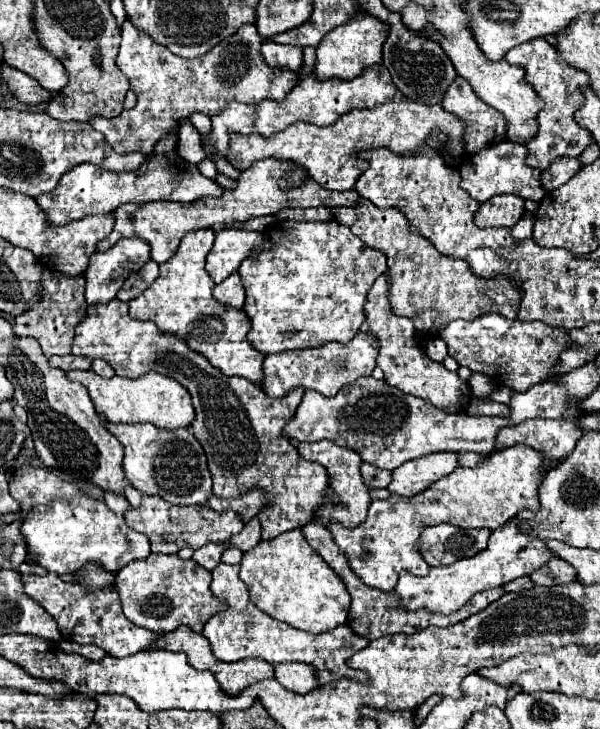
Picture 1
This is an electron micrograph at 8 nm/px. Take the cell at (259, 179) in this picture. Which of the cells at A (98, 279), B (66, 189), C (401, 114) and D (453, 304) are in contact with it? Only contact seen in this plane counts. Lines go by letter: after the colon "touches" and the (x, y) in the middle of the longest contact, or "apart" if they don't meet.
A: touches (129, 237)
B: touches (168, 200)
C: touches (325, 187)
D: touches (347, 206)

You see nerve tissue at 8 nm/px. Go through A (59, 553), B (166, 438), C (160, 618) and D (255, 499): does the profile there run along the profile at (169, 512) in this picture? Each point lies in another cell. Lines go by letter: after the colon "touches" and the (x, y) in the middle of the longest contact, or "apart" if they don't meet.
A: touches (139, 532)
B: touches (170, 502)
C: touches (164, 553)
D: touches (224, 510)

